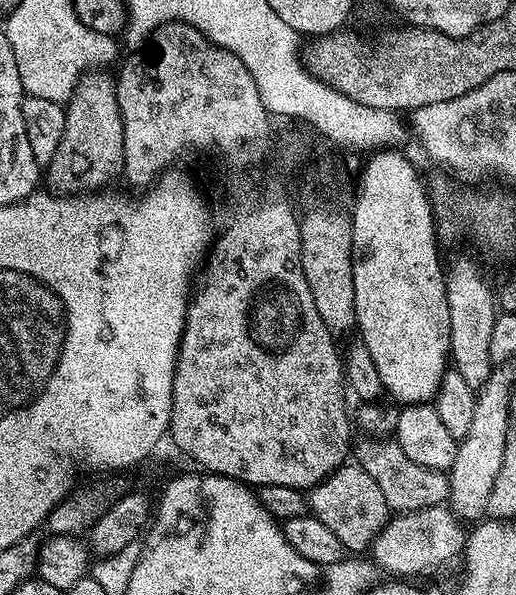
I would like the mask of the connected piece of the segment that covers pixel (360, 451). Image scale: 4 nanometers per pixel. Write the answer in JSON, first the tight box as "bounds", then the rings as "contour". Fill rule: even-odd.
{"bounds":[354,439,451,514],"contour":[[[363,439],[354,446],[354,460],[369,475],[373,475],[373,483],[377,483],[377,488],[381,495],[385,495],[385,503],[392,514],[404,514],[419,512],[425,508],[437,508],[446,506],[451,495],[451,479],[447,473],[433,471],[413,463],[401,451],[399,442],[394,439]]]}

